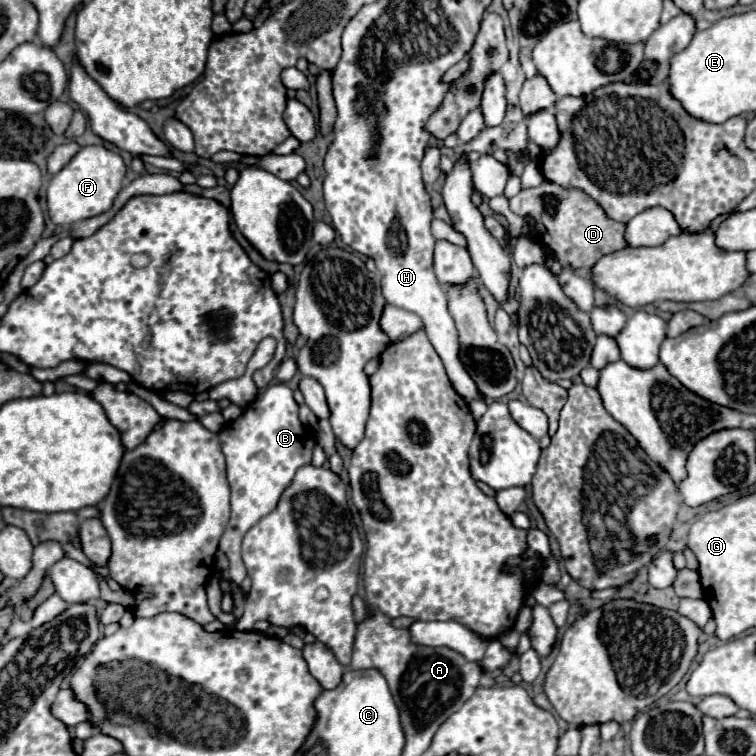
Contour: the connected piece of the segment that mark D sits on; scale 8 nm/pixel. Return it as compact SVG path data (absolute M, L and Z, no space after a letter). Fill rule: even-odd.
M542 181L538 187L522 189L516 197L512 197L510 209L520 217L532 215L536 219L534 237L546 247L552 247L552 253L564 267L592 267L596 259L628 245L624 239L626 225L610 219L604 209L582 189L566 189L552 181Z

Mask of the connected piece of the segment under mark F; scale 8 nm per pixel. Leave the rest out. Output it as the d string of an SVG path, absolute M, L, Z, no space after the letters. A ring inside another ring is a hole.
M102 145L82 147L70 159L70 163L50 179L50 185L46 189L50 219L56 225L72 225L76 221L108 211L122 189L124 175L126 175L126 165L118 153L108 151Z

